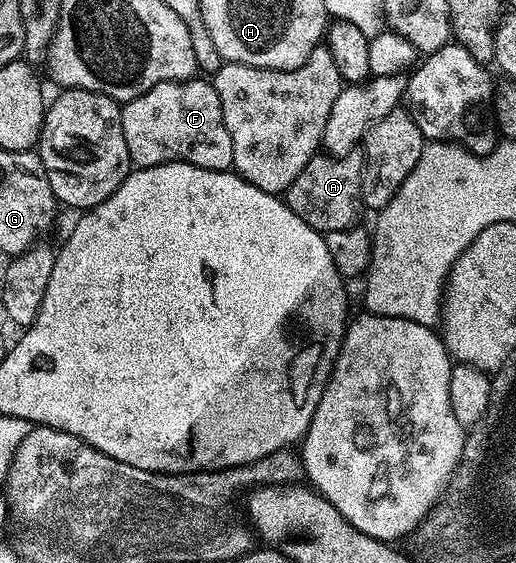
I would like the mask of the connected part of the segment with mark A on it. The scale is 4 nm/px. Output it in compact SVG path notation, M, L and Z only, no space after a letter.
M356 148L345 156L334 158L331 154L320 152L301 168L301 176L293 180L288 188L285 201L288 208L297 212L305 224L314 230L350 230L356 225L359 210L363 206L361 196L361 176L363 175L363 152Z

